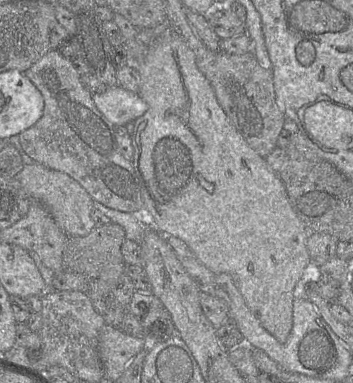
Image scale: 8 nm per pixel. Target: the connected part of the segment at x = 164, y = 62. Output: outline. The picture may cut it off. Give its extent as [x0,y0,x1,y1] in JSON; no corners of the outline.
[131,24,312,343]

